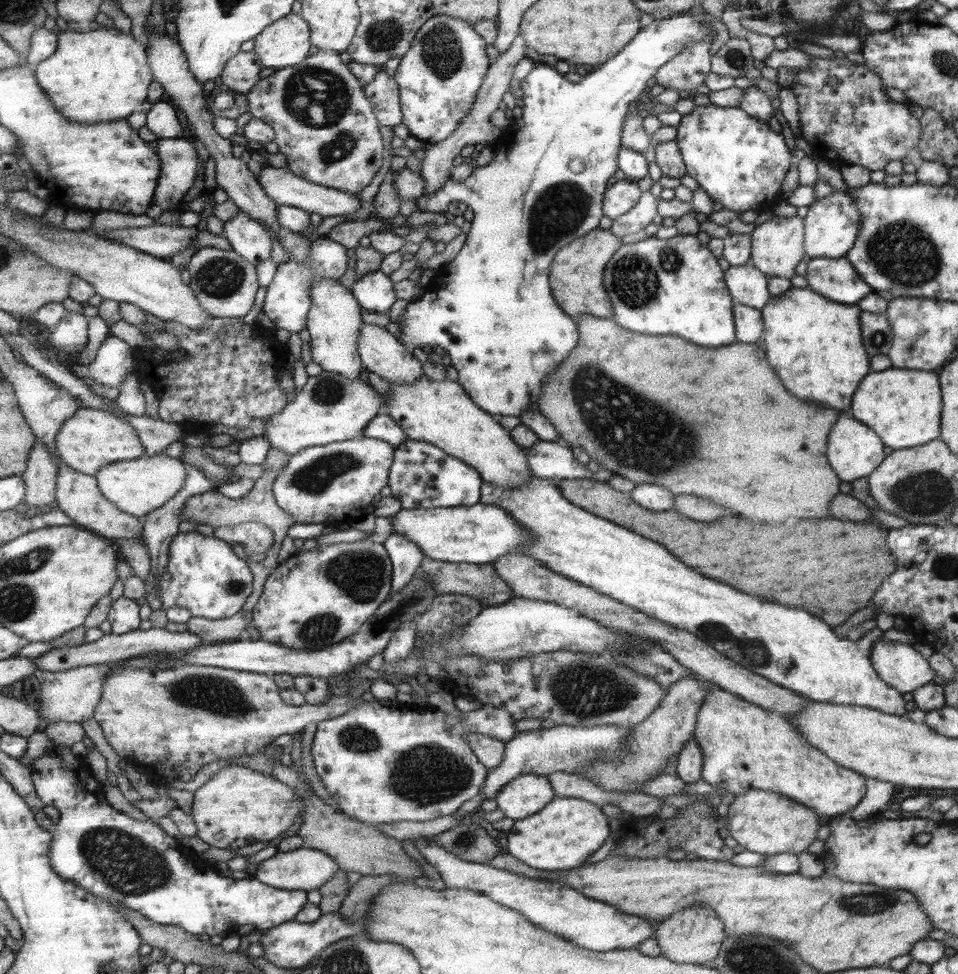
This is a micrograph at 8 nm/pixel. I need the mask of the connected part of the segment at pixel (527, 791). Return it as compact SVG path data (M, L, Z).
M522 774L502 787L496 795L497 808L511 819L528 819L544 810L557 797L549 777Z

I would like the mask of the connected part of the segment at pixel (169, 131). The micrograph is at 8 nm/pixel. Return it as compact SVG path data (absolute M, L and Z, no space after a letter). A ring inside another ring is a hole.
M168 100L155 103L147 113L146 127L160 138L183 138L184 130L176 108Z

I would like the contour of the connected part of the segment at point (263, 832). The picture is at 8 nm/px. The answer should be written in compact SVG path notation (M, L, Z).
M231 764L220 769L193 794L191 815L197 826L196 834L210 847L216 846L216 848L238 849L255 842L271 841L294 824L298 810L300 810L300 798L294 792L294 788L290 788L290 785L284 784L281 780L276 780L270 775L266 776L244 765Z

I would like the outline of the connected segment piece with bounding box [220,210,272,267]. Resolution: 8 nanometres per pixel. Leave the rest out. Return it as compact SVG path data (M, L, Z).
M239 210L232 219L224 223L224 231L220 236L230 241L233 252L255 267L270 258L272 242L268 238L266 228L244 211Z

